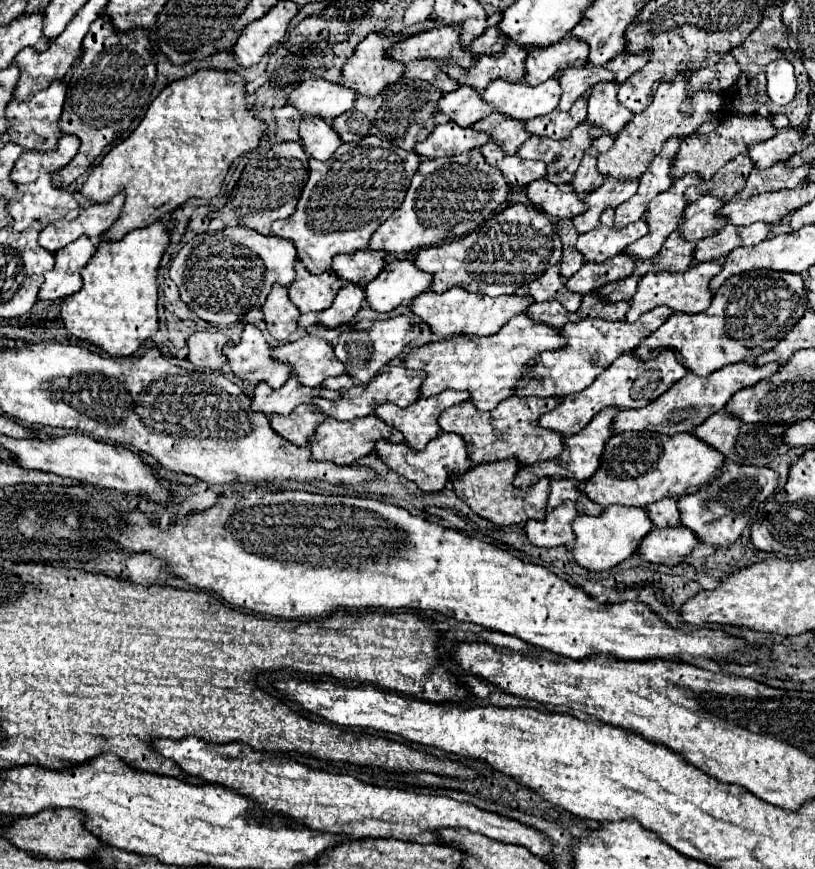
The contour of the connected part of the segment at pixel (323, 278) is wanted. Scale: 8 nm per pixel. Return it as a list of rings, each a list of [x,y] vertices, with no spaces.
[[[300,259],[294,263],[296,279],[288,287],[292,303],[300,309],[300,313],[322,311],[332,305],[338,289],[344,285],[334,271],[324,271],[322,275],[310,273]]]

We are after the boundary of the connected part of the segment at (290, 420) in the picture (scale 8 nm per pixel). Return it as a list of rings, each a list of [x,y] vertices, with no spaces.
[[[304,403],[292,411],[292,415],[270,415],[272,427],[284,439],[296,445],[308,445],[316,427],[326,419],[326,415],[312,403]]]

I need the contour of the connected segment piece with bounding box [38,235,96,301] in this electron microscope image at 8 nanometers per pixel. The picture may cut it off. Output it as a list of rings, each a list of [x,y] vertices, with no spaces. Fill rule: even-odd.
[[[86,235],[76,239],[62,251],[58,251],[54,255],[56,265],[52,271],[46,271],[46,275],[44,275],[46,281],[42,283],[38,297],[56,301],[56,299],[64,299],[72,293],[76,293],[82,287],[80,271],[88,263],[88,259],[92,257],[94,251],[96,251],[96,247]]]

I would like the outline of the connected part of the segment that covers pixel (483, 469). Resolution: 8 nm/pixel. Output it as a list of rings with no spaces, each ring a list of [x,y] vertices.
[[[516,457],[494,461],[494,463],[482,463],[468,469],[464,475],[454,475],[454,491],[458,497],[462,497],[468,507],[482,515],[484,519],[496,523],[496,525],[522,525],[528,519],[544,519],[546,505],[548,505],[548,493],[550,493],[550,477],[542,477],[536,485],[518,489],[514,487],[514,477],[520,471],[520,461]]]

